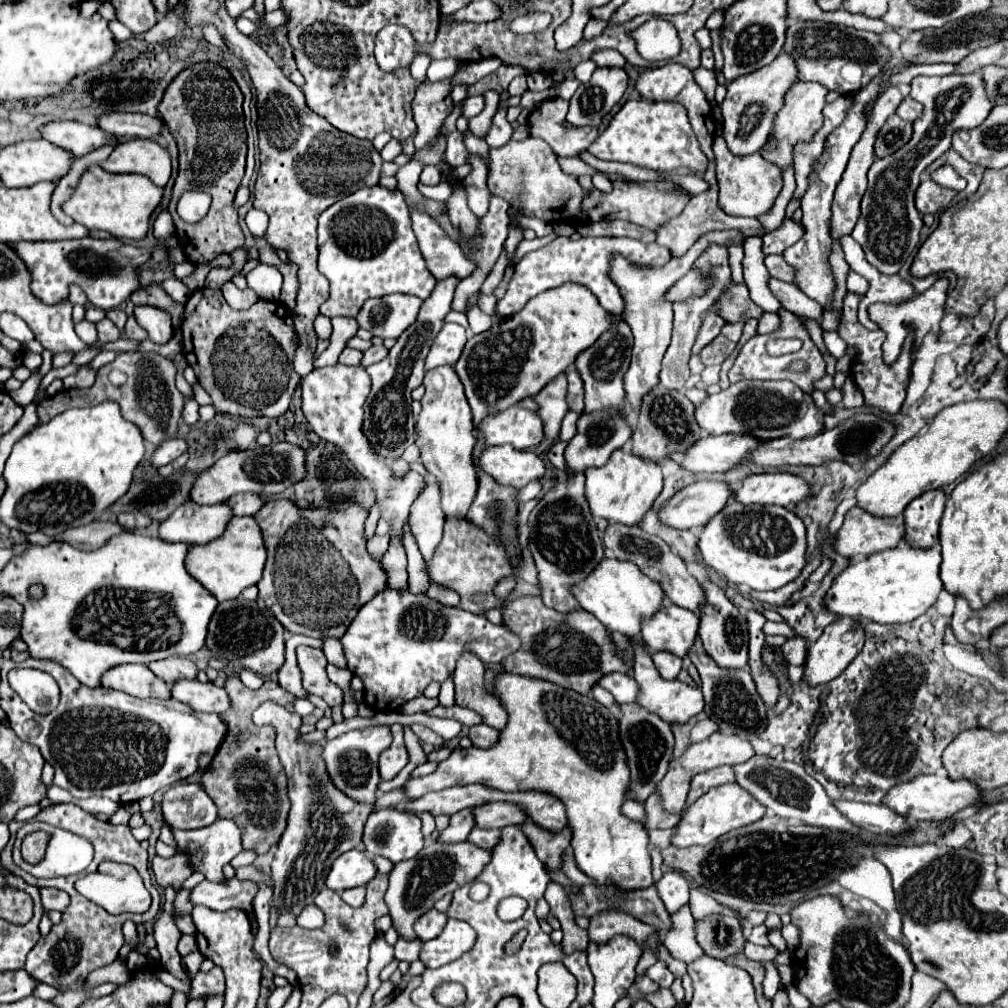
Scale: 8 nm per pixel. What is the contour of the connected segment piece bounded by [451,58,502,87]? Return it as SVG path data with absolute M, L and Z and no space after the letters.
M486 58L479 62L469 62L462 65L453 76L451 87L461 83L467 85L475 84L484 76L487 76L497 70L501 64L502 62L497 58Z

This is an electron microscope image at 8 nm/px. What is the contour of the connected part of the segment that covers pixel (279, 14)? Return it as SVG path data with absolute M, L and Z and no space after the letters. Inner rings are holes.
M279 9L266 13L264 20L271 27L280 27L286 24L288 17L283 10Z

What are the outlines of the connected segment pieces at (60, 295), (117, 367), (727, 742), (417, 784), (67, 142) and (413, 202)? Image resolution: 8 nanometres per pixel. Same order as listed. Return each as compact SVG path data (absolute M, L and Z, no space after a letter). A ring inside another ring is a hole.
M92 236L80 240L60 240L60 242L14 242L8 244L30 272L30 290L44 304L60 304L68 298L70 286L78 284L86 294L88 302L96 308L110 310L126 302L132 292L140 290L138 268L150 258L148 250L132 246L128 242L108 238L98 240Z
M122 352L112 362L104 364L100 368L96 382L90 388L72 388L70 392L60 392L60 396L52 396L52 398L40 402L38 418L42 424L46 424L68 408L92 406L92 404L98 404L104 400L116 400L122 416L126 420L134 422L142 430L142 436L150 446L158 446L166 438L176 438L178 422L182 418L184 396L180 396L180 392L174 384L174 376L176 376L176 366L160 354ZM116 372L118 372L118 378L116 378ZM118 380L122 380L122 382L118 382Z
M722 732L710 734L706 740L692 744L680 758L670 762L670 768L668 768L666 776L658 784L658 792L662 796L664 810L668 810L668 812L680 812L682 810L682 806L686 802L686 796L688 796L688 790L690 790L692 776L696 776L700 772L706 772L706 770L712 770L712 768L718 768L718 766L724 766L724 764L734 766L734 764L746 762L754 754L756 752L754 752L754 748L748 740L744 740L740 736L732 736L732 734L722 734Z
M500 672L494 680L494 692L508 712L508 724L500 730L498 742L492 748L456 748L444 762L438 764L438 770L434 774L410 778L404 784L408 800L416 800L432 790L444 790L464 784L486 784L504 792L548 792L564 804L568 826L572 828L570 846L574 860L578 868L594 880L596 886L610 884L612 888L624 892L654 886L648 852L648 830L642 822L634 822L622 814L622 804L630 786L630 766L624 754L624 746L620 746L618 718L600 702L596 702L590 694L576 694L540 678Z
M72 120L50 122L40 128L42 138L70 150L74 156L84 156L106 144L116 144L118 138L106 134L96 124L80 124Z
M412 160L410 164L406 164L404 168L400 168L396 172L396 180L398 180L398 190L404 194L406 204L409 207L416 208L420 212L426 212L428 216L438 216L442 214L445 203L441 201L432 200L422 196L418 189L418 178L422 172L422 164Z

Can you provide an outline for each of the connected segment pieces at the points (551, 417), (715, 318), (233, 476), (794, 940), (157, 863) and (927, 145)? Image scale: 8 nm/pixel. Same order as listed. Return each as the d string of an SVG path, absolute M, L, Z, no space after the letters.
M560 374L556 380L544 386L544 390L534 396L534 400L540 404L538 416L544 420L544 436L548 440L556 440L560 422L570 410L566 402L566 374Z
M712 306L706 314L704 314L704 324L700 328L700 336L696 338L694 342L694 348L692 352L698 354L708 342L712 342L718 334L720 334L720 328L724 326L724 320L720 320L720 316L716 314L716 306Z
M276 442L270 446L256 446L252 450L230 452L220 458L212 468L198 476L192 488L192 500L196 504L218 504L240 492L254 492L260 496L274 496L294 486L306 474L306 454L300 446L288 442Z
M788 924L788 926L782 928L782 936L784 936L786 944L788 944L788 950L794 952L798 948L798 944L800 944L800 930L794 924Z
M178 852L174 858L166 860L160 856L154 856L152 860L152 870L156 876L156 882L166 888L166 886L174 886L174 890L180 890L180 884L192 874L192 868L186 860L184 852Z
M980 72L968 76L916 76L912 80L910 96L924 104L926 110L914 122L912 140L896 154L878 158L870 166L868 188L862 196L862 214L852 230L852 238L862 246L868 262L882 274L896 274L918 244L922 218L914 206L914 192L920 184L922 172L944 154L944 138L948 138L952 130L970 130L980 126L992 110L992 102L986 98Z

